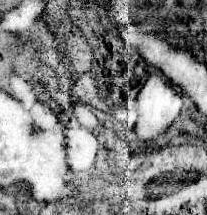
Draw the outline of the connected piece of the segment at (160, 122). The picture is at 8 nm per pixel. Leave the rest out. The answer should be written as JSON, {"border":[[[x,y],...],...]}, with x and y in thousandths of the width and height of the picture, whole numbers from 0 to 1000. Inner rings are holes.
{"border":[[[744,316],[667,437],[667,567],[647,586],[667,642],[686,660],[734,660],[783,623],[870,530],[879,465],[879,419],[841,400],[783,326]]]}

